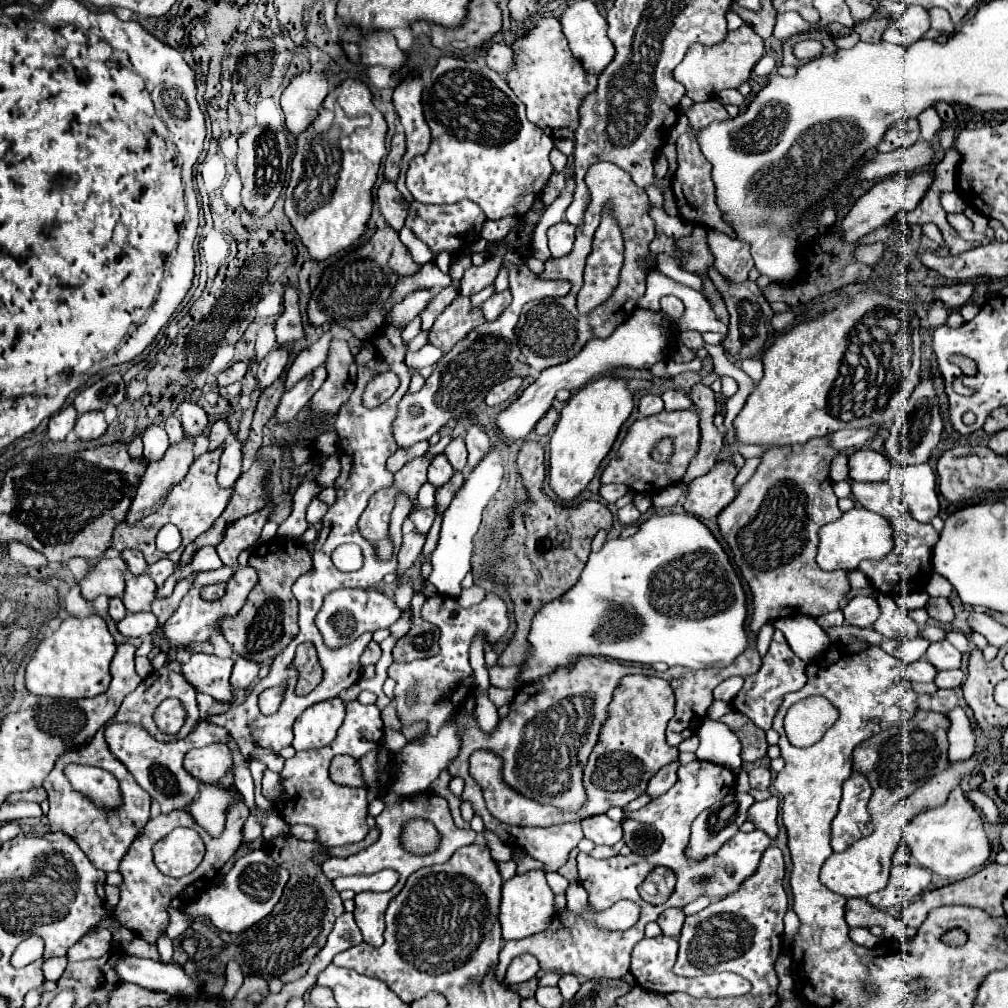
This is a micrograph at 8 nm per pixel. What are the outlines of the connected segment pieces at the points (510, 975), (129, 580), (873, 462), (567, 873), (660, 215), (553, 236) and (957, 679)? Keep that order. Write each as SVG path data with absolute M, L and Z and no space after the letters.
M523 954L523 956L517 956L509 968L507 968L507 974L505 974L505 980L507 984L519 984L519 982L525 982L525 980L531 980L535 974L539 972L539 962L535 956L531 954Z
M127 574L125 576L125 592L123 592L123 604L127 612L143 612L149 610L151 602L155 600L155 582L149 578L149 574Z
M857 450L849 456L849 478L859 482L885 482L891 462L875 450Z
M573 848L571 850L571 854L569 854L569 860L567 860L567 864L563 866L563 868L559 868L559 874L561 876L565 876L569 882L577 882L577 862L575 862L575 858L577 858L577 848Z
M651 206L649 208L649 216L655 220L655 228L671 238L681 238L681 236L687 236L691 234L693 226L691 224L683 224L681 218L671 218L663 212L663 208L657 208L657 206Z
M569 222L553 224L547 230L547 238L549 238L549 250L551 250L551 256L553 258L567 256L567 252L571 252L571 248L573 248L575 226L571 226Z
M943 670L943 672L937 672L935 676L937 688L957 688L961 682L963 682L961 670Z

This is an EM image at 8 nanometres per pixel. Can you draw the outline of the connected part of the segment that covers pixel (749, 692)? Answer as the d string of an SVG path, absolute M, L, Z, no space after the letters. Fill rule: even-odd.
M777 630L775 636L773 636L773 640L771 640L769 652L763 656L761 668L759 668L753 676L747 676L747 678L745 678L745 686L743 686L743 688L737 692L737 696L731 700L731 706L733 706L735 710L739 710L741 714L745 714L757 728L761 728L761 730L767 732L767 730L771 728L771 722L773 722L773 718L775 718L775 714L777 714L781 702L783 702L783 696L785 696L787 692L801 690L801 688L805 686L805 682L807 682L807 676L805 676L803 660L799 660L799 658L791 652L791 648L789 648L785 636Z

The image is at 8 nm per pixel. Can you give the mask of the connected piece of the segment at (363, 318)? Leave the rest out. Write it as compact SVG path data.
M381 226L361 246L339 254L321 274L317 288L313 290L307 316L313 326L339 324L347 328L355 338L367 340L383 326L383 310L391 292L397 286L399 276L413 276L419 272L419 264L413 262L407 246L399 240L397 230Z

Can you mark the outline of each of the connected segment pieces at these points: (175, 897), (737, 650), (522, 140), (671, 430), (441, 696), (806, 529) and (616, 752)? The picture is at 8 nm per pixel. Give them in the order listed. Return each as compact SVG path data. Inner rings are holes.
M237 798L235 804L227 810L227 820L225 820L225 830L221 832L221 836L209 836L197 822L193 816L189 816L189 812L185 810L173 810L171 814L159 814L157 818L151 818L147 822L147 826L141 830L141 836L131 844L129 852L123 856L123 860L119 862L119 874L123 876L123 882L119 884L119 904L115 908L115 920L125 926L127 930L135 932L139 938L143 938L149 944L155 944L163 934L165 928L169 926L169 912L167 908L175 908L181 910L185 906L189 906L197 896L201 896L207 886L211 886L211 882L215 880L215 876L219 874L219 868L227 862L227 858L239 848L241 844L241 828L245 818L249 816L249 808L245 804L243 798ZM177 826L187 826L199 832L199 836L203 838L207 852L205 858L201 862L201 866L183 878L171 878L159 872L159 868L155 866L153 860L153 846L167 836L171 830L175 830Z
M653 514L647 522L643 522L637 530L637 534L629 536L629 538L611 538L603 544L603 548L599 552L591 552L587 560L587 566L579 578L579 582L561 598L555 598L547 604L543 604L533 620L531 620L531 628L527 634L527 642L529 642L529 654L523 662L523 670L519 674L519 680L515 684L515 688L521 688L523 684L529 682L537 682L543 676L551 676L555 674L559 668L567 668L573 666L581 656L607 656L613 660L623 660L623 662L637 662L637 664L655 664L655 662L665 662L669 666L687 666L687 668L713 668L713 666L729 666L741 652L743 648L747 648L747 632L745 632L745 616L747 616L747 608L745 608L745 592L741 588L741 580L737 578L733 566L729 564L727 554L723 552L721 544L713 538L713 534L707 530L705 524L701 524L701 520L697 520L691 514L665 514L665 516L657 516Z
M455 56L439 58L431 74L431 82L423 90L423 114L431 128L431 146L425 154L415 156L409 162L405 178L405 184L417 202L451 204L467 198L479 204L487 220L525 214L533 206L553 174L553 166L549 162L553 138L525 118L523 102L497 72L487 68L483 60L465 60Z
M665 410L665 412L659 412L649 418L639 418L629 426L627 436L623 438L623 442L617 450L617 456L613 456L609 460L609 464L605 466L605 470L601 474L601 484L619 482L619 484L625 484L631 492L639 492L639 494L655 494L667 486L679 484L689 468L691 458L699 450L699 440L701 440L699 416L693 410L679 410L679 412ZM665 436L673 438L673 444L675 444L671 462L667 462L667 466L647 466L647 452L651 452L655 442L659 442Z
M487 594L485 600L469 610L463 610L455 598L449 596L435 596L425 602L421 611L422 618L429 620L441 630L441 650L433 658L425 660L413 660L413 662L393 662L389 666L389 678L397 682L395 686L395 700L397 700L397 714L403 724L415 722L415 720L425 720L429 724L429 732L435 732L435 728L443 726L451 716L455 716L455 710L459 704L467 698L467 694L473 688L473 672L469 666L469 644L471 638L475 636L477 630L485 632L485 640L497 642L509 628L509 618L507 618L507 604L493 596ZM413 692L415 700L409 704L407 694Z
M815 438L805 444L767 450L755 474L743 484L735 500L717 516L719 532L729 544L733 552L733 562L737 564L741 576L745 578L751 590L753 612L749 628L753 634L757 634L761 626L773 618L787 618L797 614L817 618L827 612L833 612L841 608L841 602L851 590L847 584L847 572L823 572L815 562L819 528L841 516L841 510L837 508L837 496L833 494L829 480L829 462L835 454L837 450L829 448L827 438Z
M643 674L621 678L613 692L609 710L611 716L607 724L603 724L599 744L595 746L595 752L591 752L587 768L583 768L589 802L583 806L583 810L579 810L579 814L573 814L579 820L605 814L613 806L627 806L645 792L649 778L657 774L661 766L677 760L679 756L677 748L671 748L665 742L665 728L675 710L675 696L667 680Z

